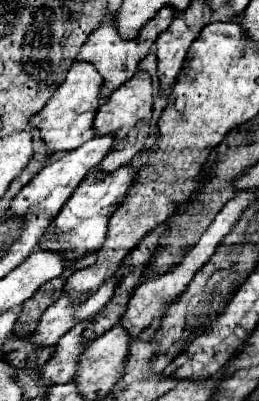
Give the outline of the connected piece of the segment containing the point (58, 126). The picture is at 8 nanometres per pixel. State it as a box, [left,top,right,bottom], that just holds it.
[30,61,104,153]

